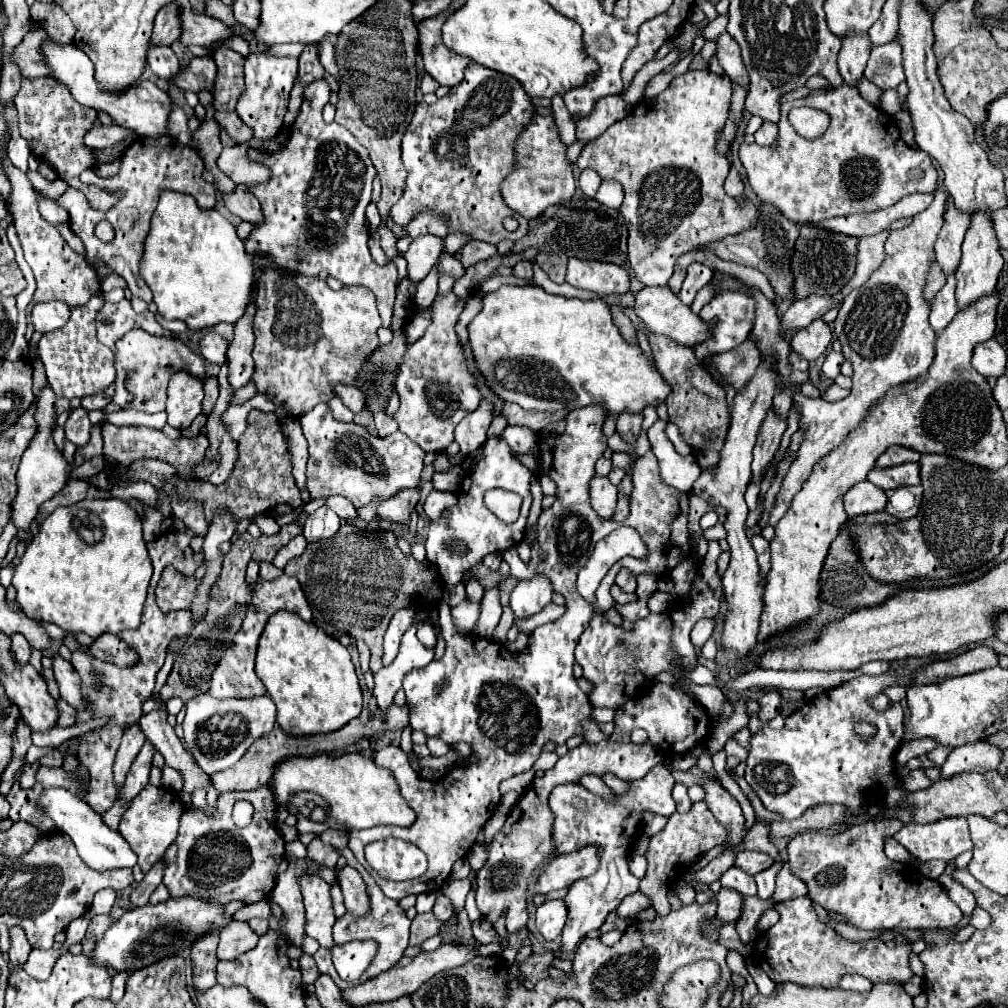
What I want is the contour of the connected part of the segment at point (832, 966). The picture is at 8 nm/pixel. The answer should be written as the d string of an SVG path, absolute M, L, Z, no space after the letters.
M808 896L778 902L774 910L780 914L780 920L766 932L766 938L762 940L764 946L760 968L770 976L776 986L794 982L798 986L836 988L844 974L860 974L874 984L906 984L914 976L908 962L910 944L898 944L896 948L888 948L878 938L864 942L846 940L818 920L812 900Z

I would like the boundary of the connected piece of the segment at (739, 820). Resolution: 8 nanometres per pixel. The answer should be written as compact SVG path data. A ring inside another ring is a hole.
M702 778L700 786L704 788L704 802L708 804L710 812L716 816L718 822L728 826L728 846L738 846L742 838L746 836L744 832L744 816L738 800L728 794L726 788L722 788L714 778Z

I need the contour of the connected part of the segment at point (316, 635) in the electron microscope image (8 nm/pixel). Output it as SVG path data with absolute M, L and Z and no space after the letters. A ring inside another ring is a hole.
M278 610L268 620L258 644L256 674L264 682L270 698L278 708L280 728L292 736L334 732L352 718L356 718L362 710L362 690L354 672L354 664L350 660L350 652L314 622L302 622L302 618L294 612Z

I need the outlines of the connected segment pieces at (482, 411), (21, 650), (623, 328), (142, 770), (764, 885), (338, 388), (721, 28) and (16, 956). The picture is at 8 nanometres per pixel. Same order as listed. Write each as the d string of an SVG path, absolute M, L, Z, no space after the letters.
M482 400L482 404L456 426L456 442L460 444L462 460L466 460L478 446L486 442L486 430L492 418L494 418L492 404Z
M22 634L12 636L12 652L16 662L28 662L30 660L30 644Z
M612 306L611 313L613 315L615 324L626 341L631 345L639 345L636 337L636 329L632 325L629 318L624 314L624 309L619 306Z
M146 742L140 750L140 754L136 756L128 776L126 776L126 782L122 784L120 788L120 804L122 806L130 806L130 802L140 794L140 790L148 784L148 776L150 776L150 768L152 768L152 756L154 756L154 746L150 742Z
M772 864L770 868L758 872L754 878L756 878L756 884L758 884L758 896L760 898L770 898L772 892L774 892L774 870L780 870L778 864Z
M336 384L336 386L332 386L332 390L334 390L336 396L342 398L342 402L344 402L350 410L360 412L360 410L364 408L364 396L362 396L362 392L360 392L358 388L348 386L348 384Z
M718 16L716 20L712 20L704 28L704 40L716 40L720 34L726 32L726 24L728 24L728 16Z
M14 926L10 930L10 938L12 938L12 946L10 946L10 964L12 966L24 966L26 960L28 960L28 954L32 950L32 946L28 944L26 936L24 936L24 930L20 930L18 926Z

